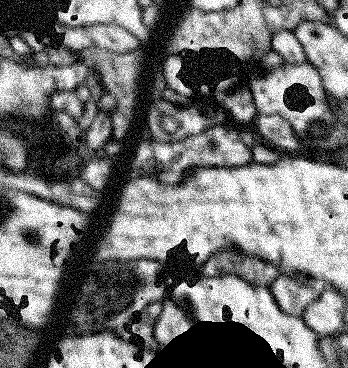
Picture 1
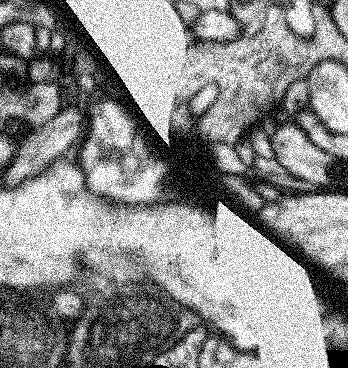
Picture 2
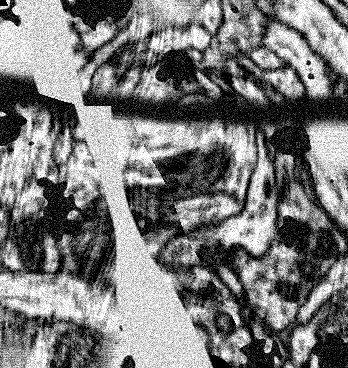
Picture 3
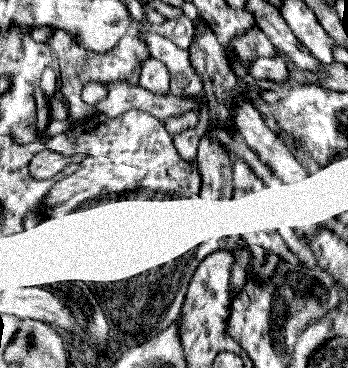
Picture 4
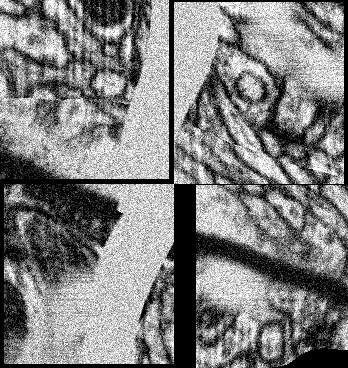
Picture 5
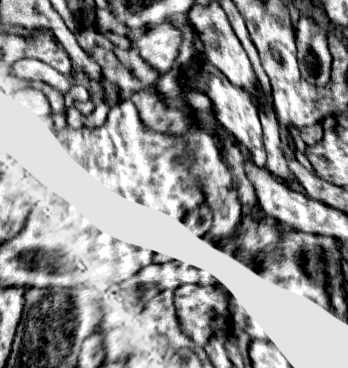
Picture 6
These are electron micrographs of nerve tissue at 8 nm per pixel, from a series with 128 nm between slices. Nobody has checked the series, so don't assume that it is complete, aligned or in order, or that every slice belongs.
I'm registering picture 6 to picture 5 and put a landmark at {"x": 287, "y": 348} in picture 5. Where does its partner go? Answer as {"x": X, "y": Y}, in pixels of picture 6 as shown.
{"x": 199, "y": 344}

